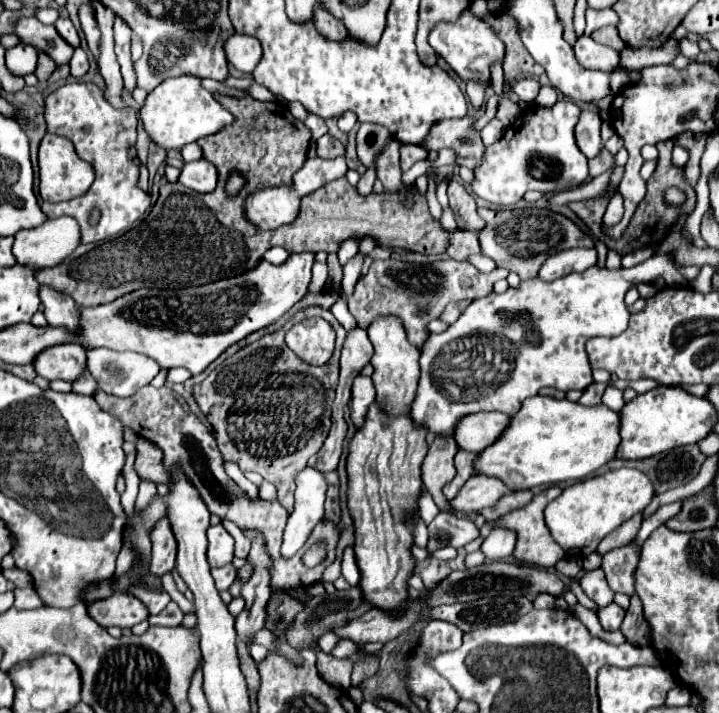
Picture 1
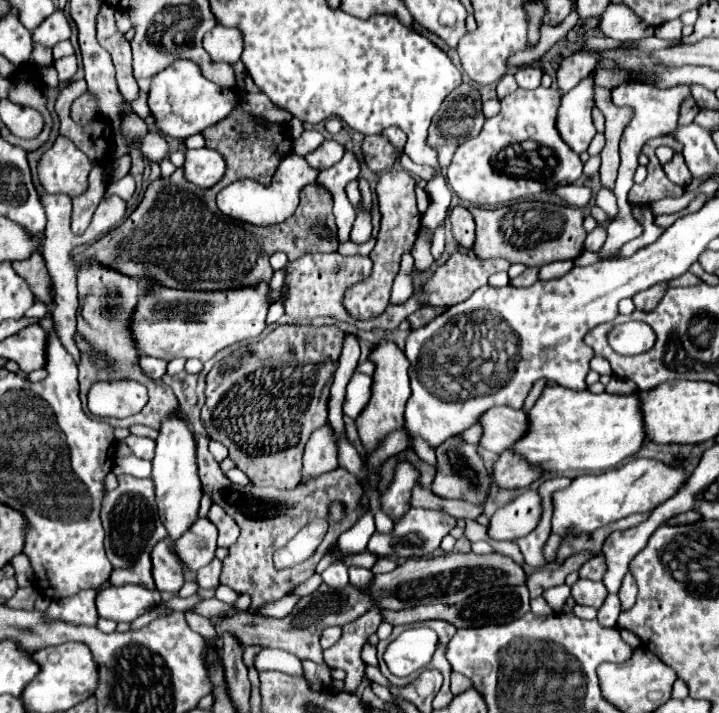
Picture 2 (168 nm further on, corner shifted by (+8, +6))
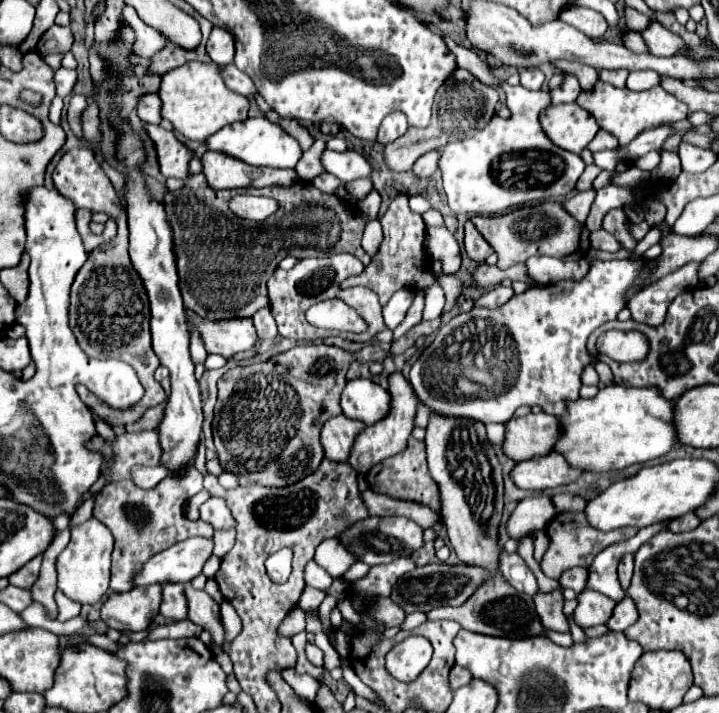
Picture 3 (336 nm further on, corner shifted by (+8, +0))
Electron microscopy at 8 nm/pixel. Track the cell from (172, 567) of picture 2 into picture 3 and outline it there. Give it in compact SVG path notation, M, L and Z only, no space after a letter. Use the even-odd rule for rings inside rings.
M176 582L176 584L160 584L160 586L162 586L160 614L164 618L172 618L172 620L186 618L188 602L184 598L184 584Z

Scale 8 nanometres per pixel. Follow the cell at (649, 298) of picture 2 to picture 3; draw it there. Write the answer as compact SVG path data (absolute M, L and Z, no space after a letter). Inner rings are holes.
M688 262L680 270L660 278L648 288L634 294L628 302L632 318L636 322L644 322L648 326L658 326L666 318L666 308L670 302L682 294L684 290L692 290L700 284L698 280L698 262Z

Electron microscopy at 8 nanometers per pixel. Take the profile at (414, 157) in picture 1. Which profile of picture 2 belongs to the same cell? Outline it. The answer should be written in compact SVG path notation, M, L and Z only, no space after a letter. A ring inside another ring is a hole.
M390 126L390 128L386 128L386 130L382 132L382 136L388 138L388 142L390 142L394 148L398 148L398 150L402 150L404 144L406 144L406 134L404 134L398 126Z

